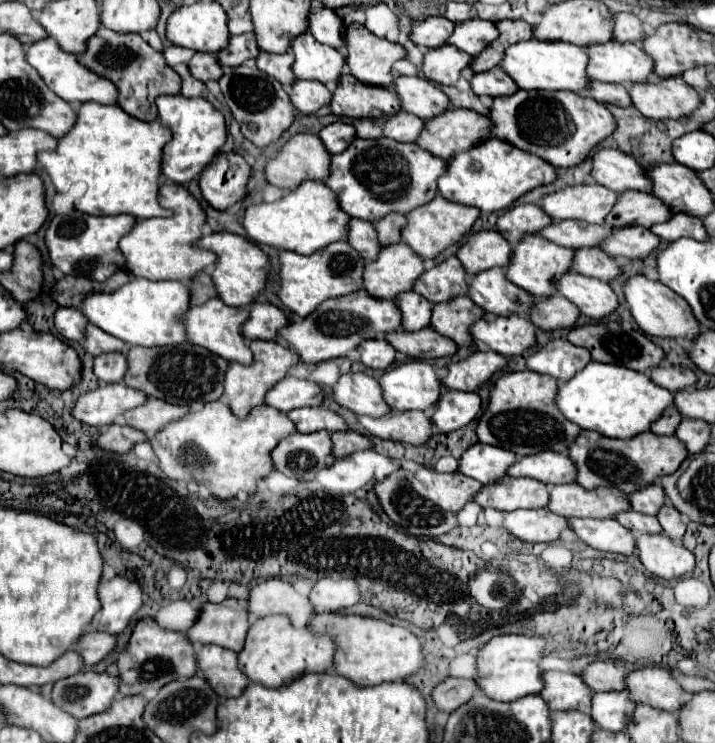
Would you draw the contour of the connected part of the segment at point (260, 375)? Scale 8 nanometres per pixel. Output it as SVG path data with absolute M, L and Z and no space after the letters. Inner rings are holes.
M252 340L250 350L254 354L252 364L244 366L240 362L228 362L228 370L224 374L224 396L236 418L246 418L246 414L254 406L260 406L264 402L264 394L268 392L268 388L278 380L282 380L288 368L292 368L298 362L298 356L294 352L290 352L288 348L280 346L274 340Z

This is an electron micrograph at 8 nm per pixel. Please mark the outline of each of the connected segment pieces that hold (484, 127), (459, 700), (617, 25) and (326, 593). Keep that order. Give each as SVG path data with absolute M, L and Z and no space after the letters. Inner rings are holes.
M448 108L446 112L424 120L424 130L416 144L430 154L448 160L452 154L468 150L490 136L490 120L464 108Z
M446 678L442 684L438 684L432 692L432 698L436 706L444 712L452 712L460 708L464 702L468 702L478 692L478 684L474 680L464 678Z
M618 12L614 14L614 38L620 42L640 42L644 36L642 22L628 14L628 12Z
M324 578L318 580L310 592L310 600L316 612L336 612L344 608L352 608L362 600L358 582L352 578Z

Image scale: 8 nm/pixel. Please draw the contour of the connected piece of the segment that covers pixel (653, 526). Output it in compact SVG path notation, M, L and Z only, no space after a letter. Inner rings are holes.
M626 510L614 516L622 526L626 526L628 530L636 532L636 534L658 534L662 532L662 526L658 524L656 516L644 516L640 512L634 510Z

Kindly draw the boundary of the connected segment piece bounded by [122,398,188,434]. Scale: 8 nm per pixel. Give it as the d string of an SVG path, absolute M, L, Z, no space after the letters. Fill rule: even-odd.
M148 398L148 402L144 402L144 406L138 406L136 410L124 412L122 422L136 428L136 430L146 432L146 434L154 434L164 424L182 418L186 412L188 412L186 406L168 404L158 398Z

